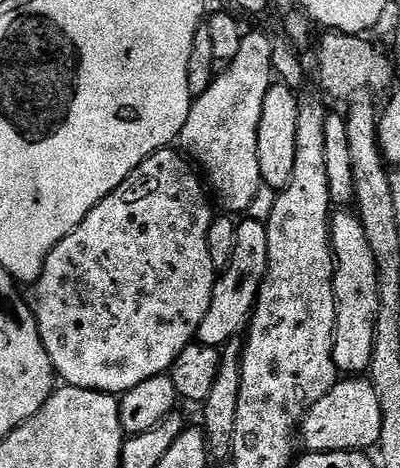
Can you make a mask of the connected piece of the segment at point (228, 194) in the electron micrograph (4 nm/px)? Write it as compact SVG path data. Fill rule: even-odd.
M247 31L240 42L240 50L229 61L230 72L224 73L223 76L222 73L215 75L210 89L191 103L186 125L182 128L181 147L187 153L194 152L193 159L198 159L206 167L206 172L210 175L209 187L212 192L214 187L219 202L230 212L242 212L245 208L252 207L258 191L263 191L264 188L258 157L258 127L266 91L272 83L270 59L273 49L271 37L266 37L262 32Z

